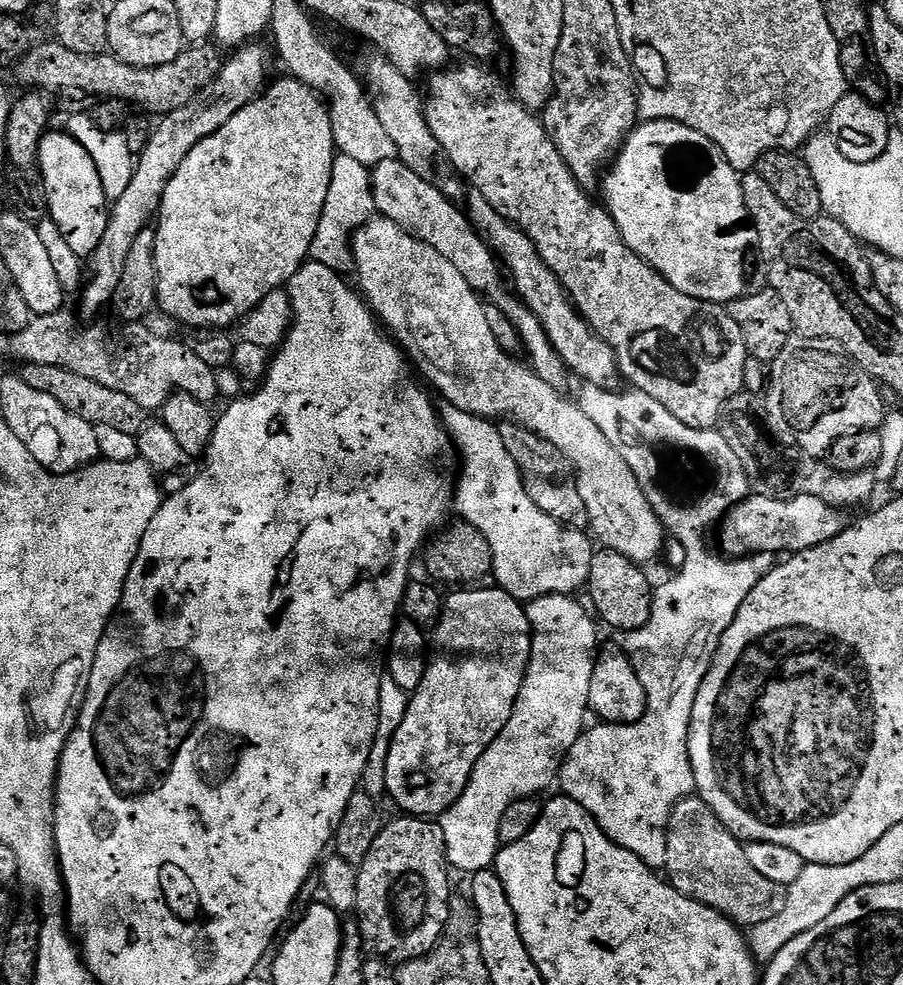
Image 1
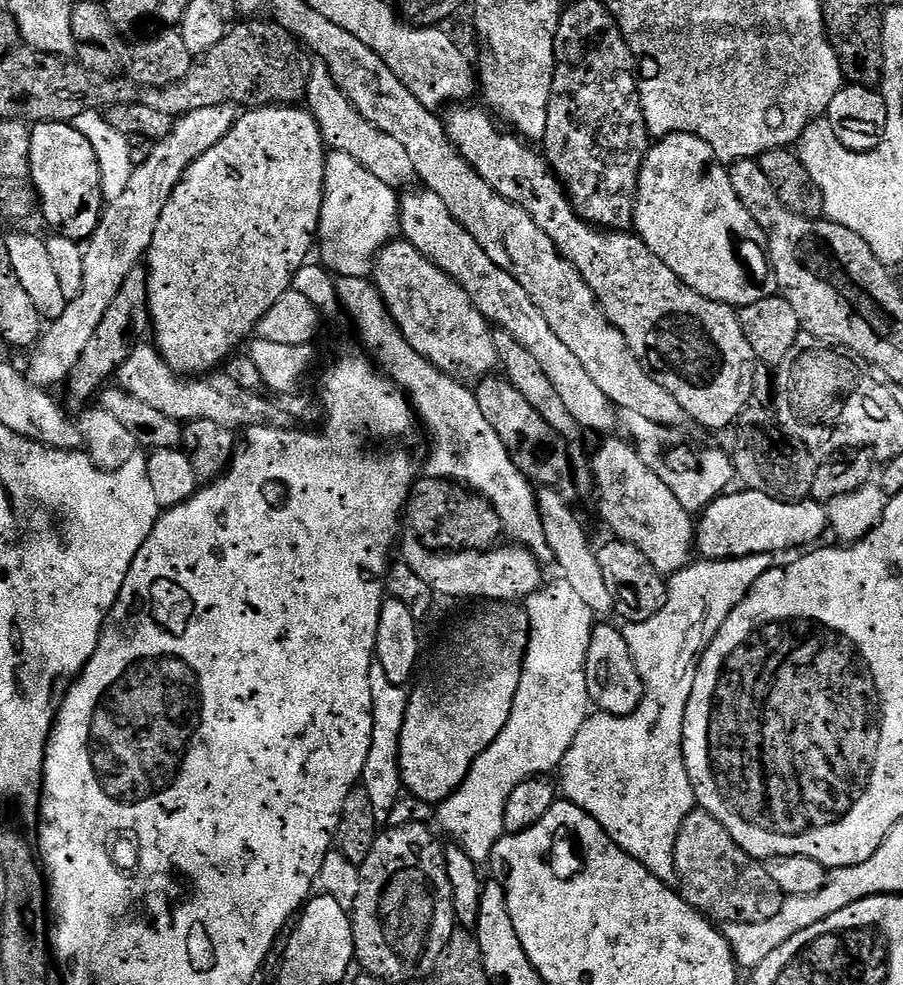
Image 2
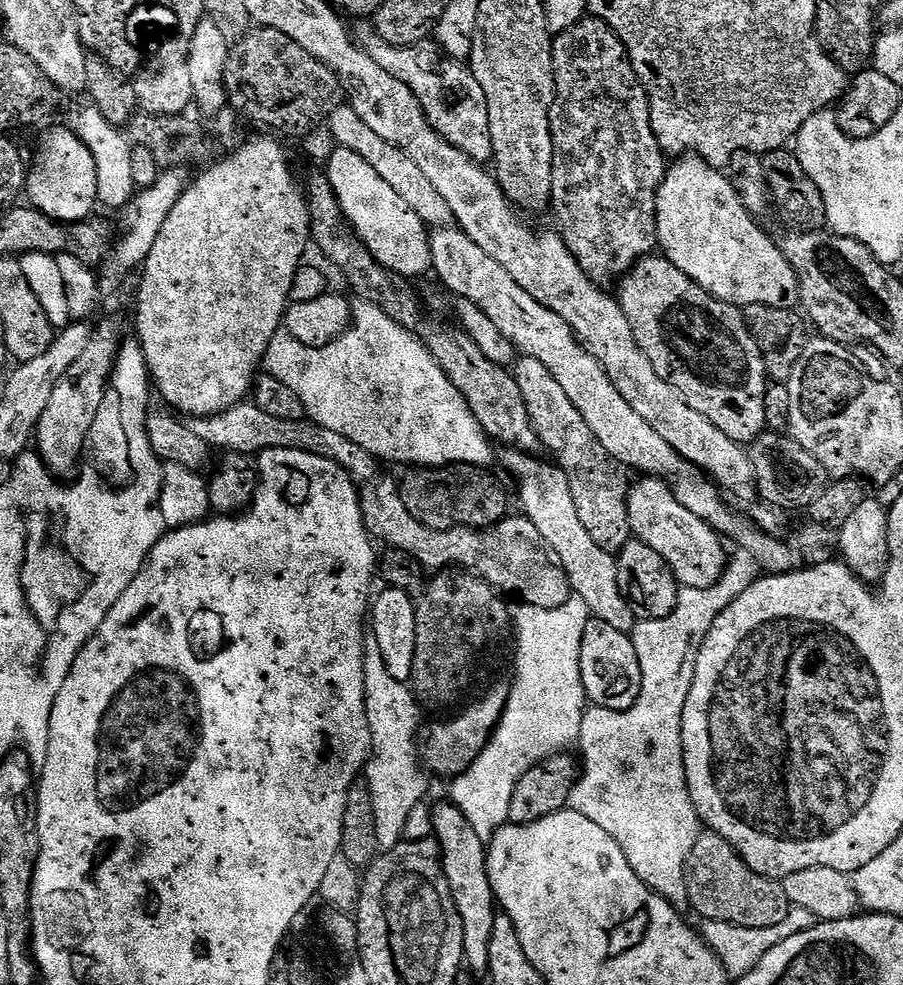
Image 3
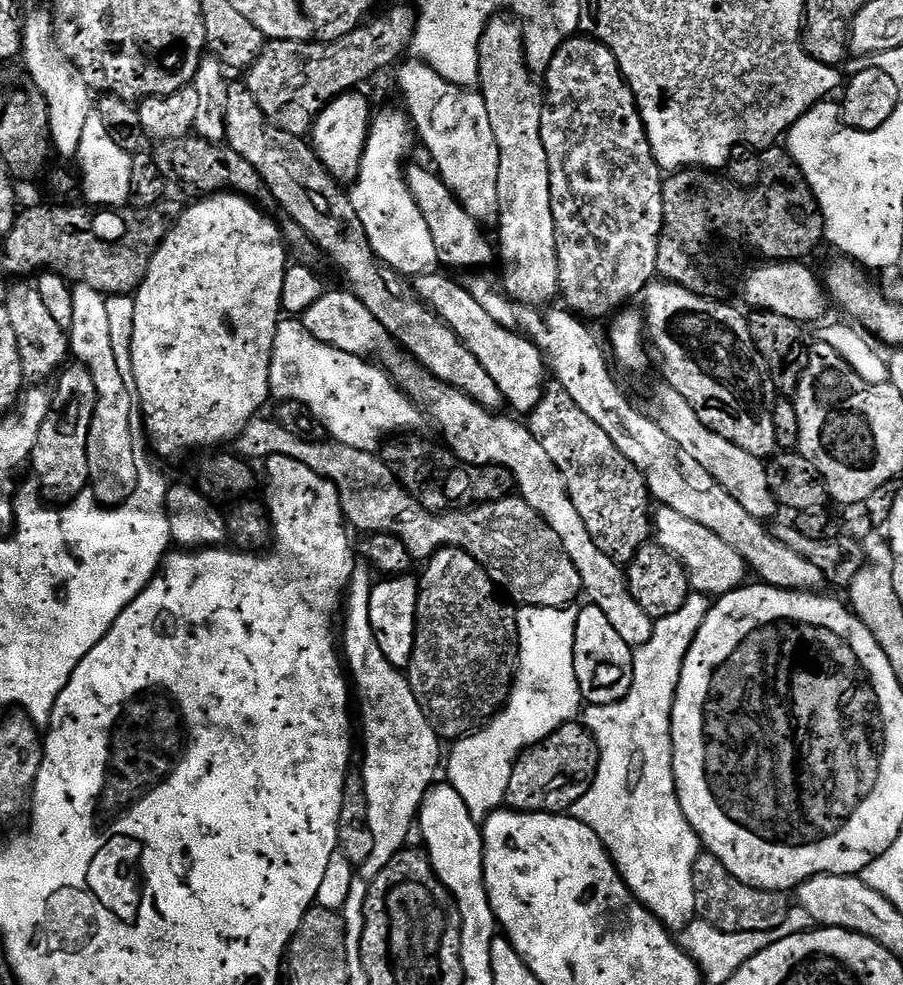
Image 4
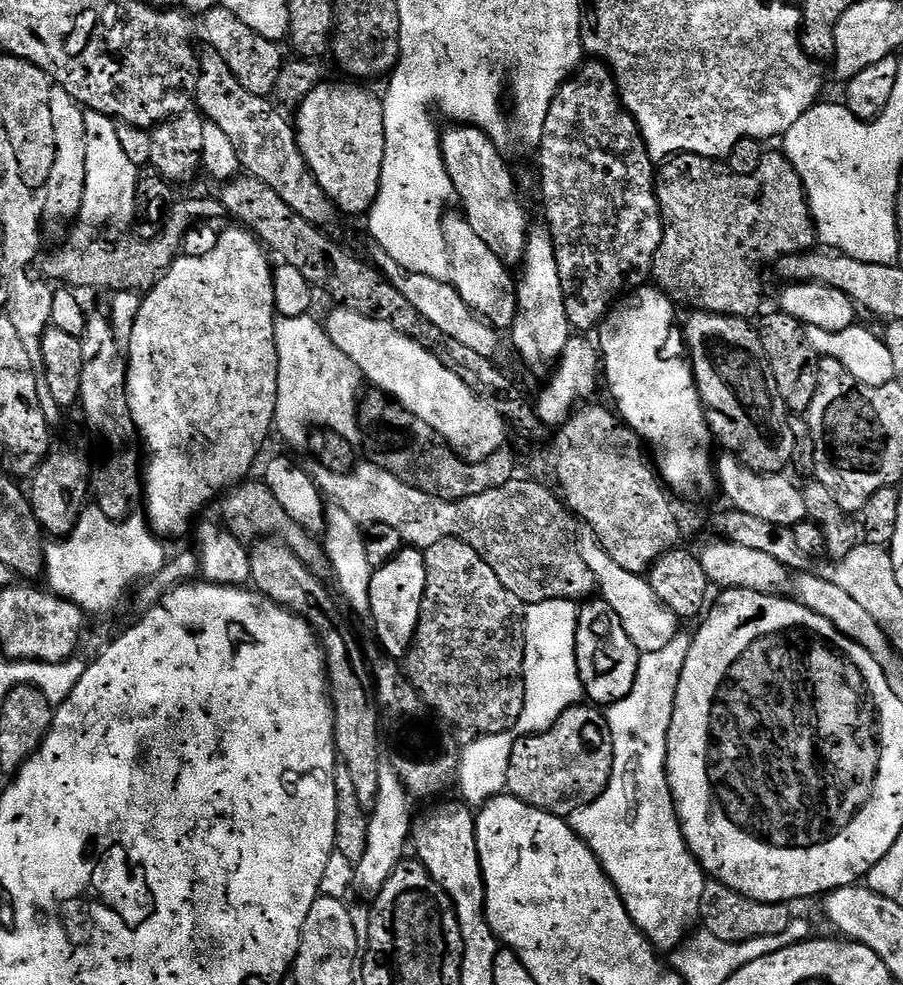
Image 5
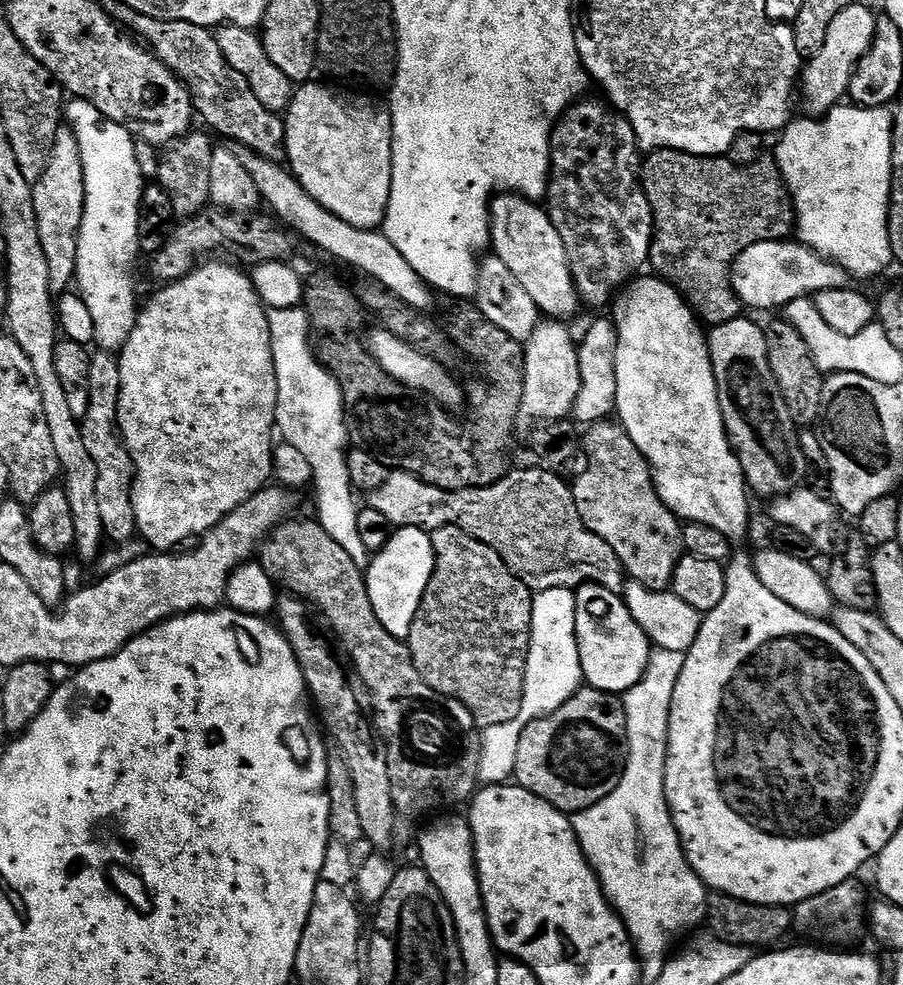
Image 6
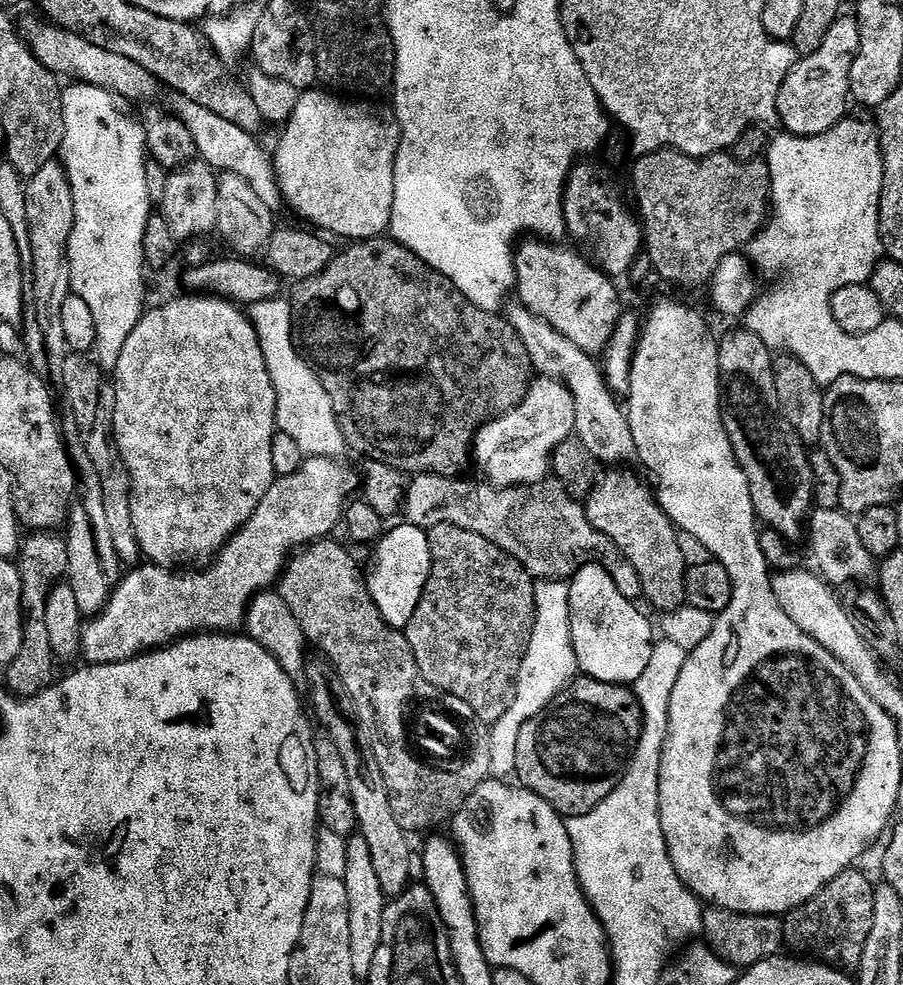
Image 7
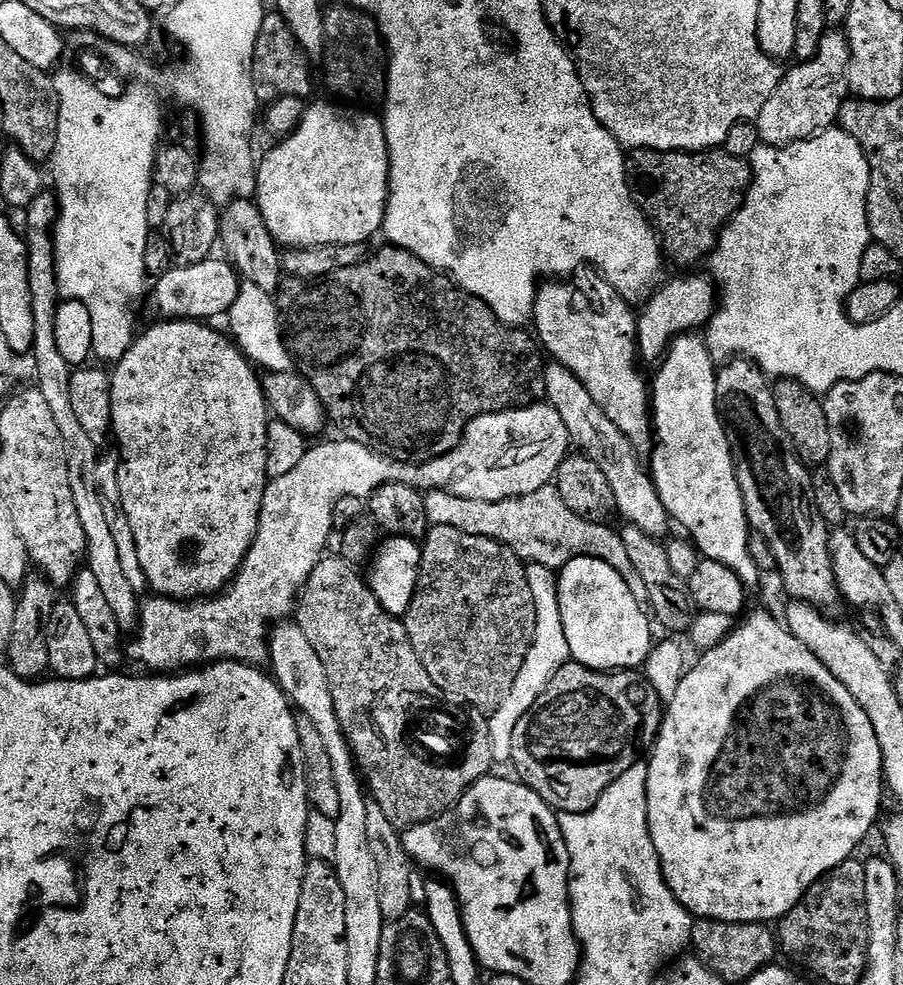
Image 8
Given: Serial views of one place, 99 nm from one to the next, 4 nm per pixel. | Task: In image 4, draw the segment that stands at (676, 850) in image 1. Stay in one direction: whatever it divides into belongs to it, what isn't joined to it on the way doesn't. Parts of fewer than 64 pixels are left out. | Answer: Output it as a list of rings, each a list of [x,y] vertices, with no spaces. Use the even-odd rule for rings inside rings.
[[[701,851],[694,862],[694,902],[699,919],[710,922],[726,936],[753,936],[759,932],[769,932],[783,928],[790,900],[783,892],[771,892],[754,886],[746,886],[746,882],[738,882],[718,858],[709,852]]]

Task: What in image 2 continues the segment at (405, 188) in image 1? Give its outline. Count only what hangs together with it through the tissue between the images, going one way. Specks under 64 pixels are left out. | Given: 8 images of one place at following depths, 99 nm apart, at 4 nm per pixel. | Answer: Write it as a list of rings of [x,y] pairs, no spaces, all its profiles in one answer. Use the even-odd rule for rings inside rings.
[[[412,190],[400,203],[399,231],[404,232],[403,239],[423,254],[431,264],[438,265],[448,277],[462,286],[466,294],[472,299],[484,319],[491,322],[497,329],[509,332],[526,350],[534,356],[534,362],[542,368],[542,374],[550,380],[550,386],[558,392],[558,398],[572,417],[580,423],[581,429],[592,432],[608,432],[612,428],[612,419],[618,415],[617,409],[594,386],[592,379],[582,370],[582,364],[566,346],[558,342],[558,336],[550,330],[546,318],[532,305],[526,290],[510,278],[474,242],[474,238],[461,224],[446,210],[446,202],[427,190]],[[496,323],[496,324],[495,324]]]

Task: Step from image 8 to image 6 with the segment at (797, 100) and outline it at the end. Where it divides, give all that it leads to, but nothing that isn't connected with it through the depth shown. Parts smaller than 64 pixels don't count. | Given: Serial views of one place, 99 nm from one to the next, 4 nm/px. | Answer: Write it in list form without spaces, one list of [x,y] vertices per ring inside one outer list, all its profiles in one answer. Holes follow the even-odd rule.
[[[854,2],[837,14],[830,22],[830,31],[826,33],[826,46],[814,54],[814,58],[803,65],[798,81],[799,95],[804,95],[804,108],[809,117],[826,116],[831,108],[841,103],[840,99],[848,96],[848,87],[852,75],[860,65],[860,59],[870,50],[876,33],[877,13],[874,14],[866,5]]]

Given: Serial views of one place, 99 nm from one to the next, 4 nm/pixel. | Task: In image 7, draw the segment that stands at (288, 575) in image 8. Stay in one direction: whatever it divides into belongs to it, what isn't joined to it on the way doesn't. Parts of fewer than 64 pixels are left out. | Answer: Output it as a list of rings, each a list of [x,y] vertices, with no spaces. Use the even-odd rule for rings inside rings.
[[[536,378],[529,386],[526,398],[518,407],[480,427],[474,441],[474,464],[480,467],[480,472],[484,475],[481,477],[486,478],[487,483],[497,488],[516,488],[519,484],[539,484],[549,475],[548,463],[551,462],[556,447],[567,436],[571,437],[575,431],[574,400],[570,390],[559,380]],[[309,456],[294,474],[289,476],[281,476],[275,480],[270,486],[270,490],[266,490],[266,498],[262,498],[262,502],[258,502],[258,510],[254,510],[254,514],[247,522],[238,529],[232,536],[232,539],[216,553],[214,559],[207,566],[201,567],[199,570],[173,570],[172,568],[161,568],[160,565],[151,562],[141,563],[139,566],[133,567],[131,570],[125,571],[121,575],[118,583],[111,589],[111,595],[105,606],[99,613],[91,617],[83,625],[80,633],[80,650],[83,659],[88,664],[117,664],[118,662],[126,662],[132,660],[135,656],[141,656],[143,652],[155,652],[157,648],[167,648],[169,644],[176,643],[186,636],[195,636],[197,634],[232,634],[244,627],[244,616],[248,613],[248,604],[260,592],[269,591],[279,581],[280,573],[283,572],[285,564],[288,563],[290,557],[297,550],[313,544],[316,540],[323,540],[331,537],[332,532],[337,531],[338,525],[342,520],[342,513],[346,507],[346,501],[349,499],[348,492],[357,491],[358,476],[355,472],[351,472],[348,468],[340,465],[341,461],[336,458],[326,456]]]

